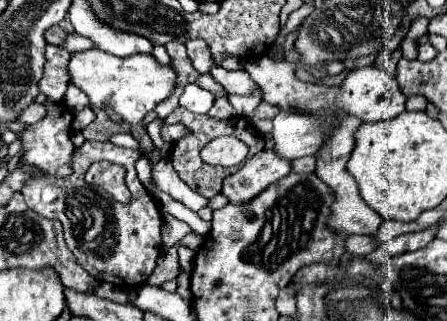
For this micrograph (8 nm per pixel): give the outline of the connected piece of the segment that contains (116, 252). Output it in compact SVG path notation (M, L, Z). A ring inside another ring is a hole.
M85 142L75 150L71 176L43 178L43 174L35 174L35 178L31 178L21 192L31 210L43 218L57 218L63 224L67 248L93 278L127 288L145 284L155 268L157 256L161 254L161 210L137 178L135 162L139 156L139 150L101 142ZM99 160L111 160L115 164L127 166L127 186L131 190L131 202L127 206L115 202L109 194L85 182L85 172L93 162Z

